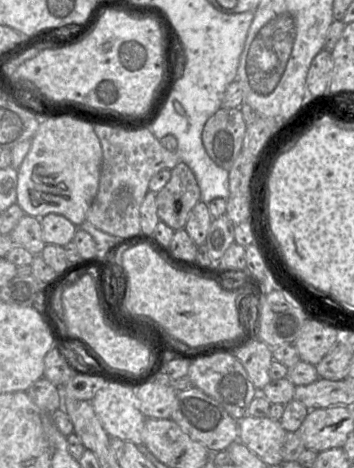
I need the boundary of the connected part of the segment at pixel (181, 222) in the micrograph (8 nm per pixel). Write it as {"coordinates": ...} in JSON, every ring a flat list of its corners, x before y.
{"coordinates":[[180,162,171,169,171,178,156,193,159,220,173,230,184,229,192,208,200,201,200,188,190,167]]}

